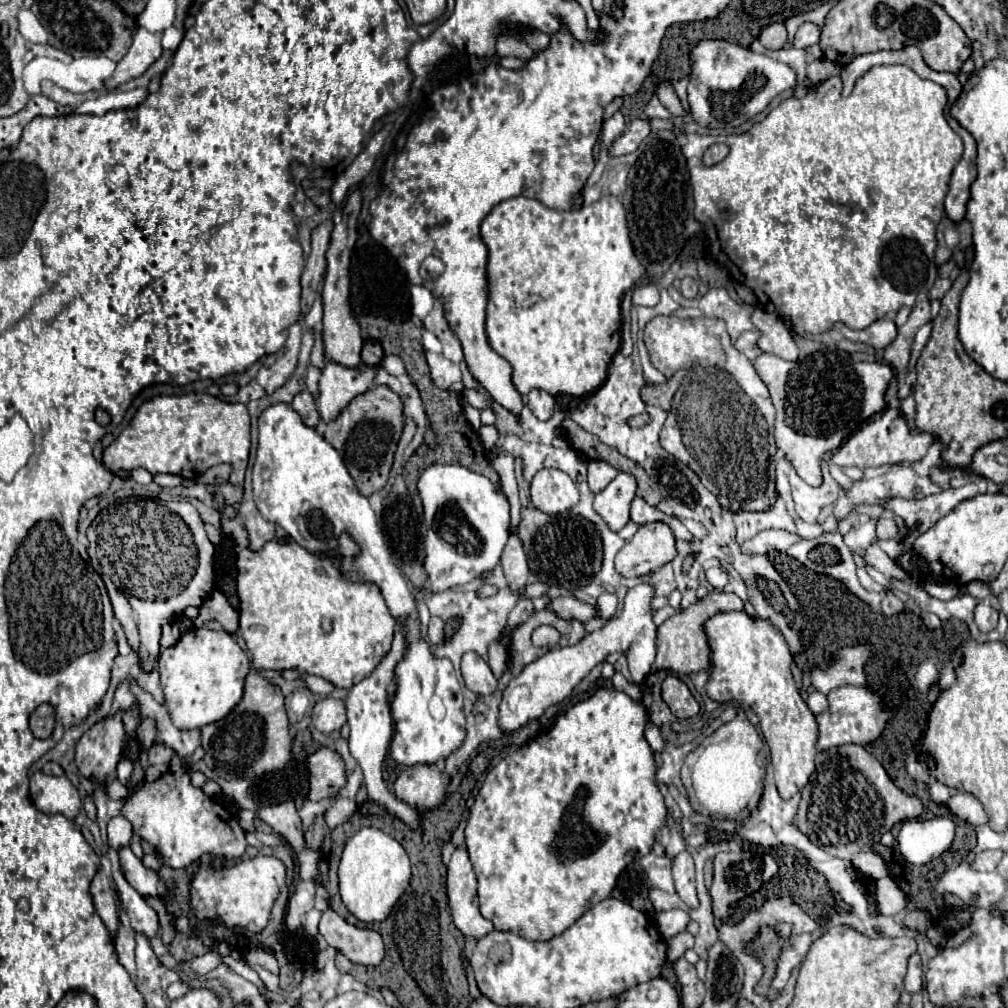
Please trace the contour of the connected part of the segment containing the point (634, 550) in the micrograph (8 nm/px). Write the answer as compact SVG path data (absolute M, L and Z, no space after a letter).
M663 522L643 524L635 536L619 550L615 568L625 578L639 578L655 572L677 556L675 536Z

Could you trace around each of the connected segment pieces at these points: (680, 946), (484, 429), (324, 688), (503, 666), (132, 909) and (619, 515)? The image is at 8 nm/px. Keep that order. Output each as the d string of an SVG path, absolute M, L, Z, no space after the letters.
M677 934L677 936L673 936L669 940L669 952L667 952L669 962L679 960L685 954L685 950L689 950L689 948L693 948L693 936L691 934Z
M495 424L481 426L479 428L479 438L481 438L483 447L491 450L497 441L497 426Z
M303 674L301 680L303 680L305 686L307 686L311 692L315 692L315 694L323 694L323 696L327 696L327 694L333 690L333 684L327 682L327 680L323 680L323 678L319 678L319 676Z
M491 646L487 664L493 670L495 678L501 678L501 674L507 670L507 650L503 646Z
M109 850L109 858L111 858L111 876L115 882L115 888L119 892L119 900L121 900L121 908L129 914L129 922L131 928L137 934L143 934L147 938L155 938L159 934L159 922L157 922L157 914L147 906L145 898L139 896L129 882L123 878L121 870L119 870L119 856L117 850Z
M619 472L603 492L595 494L595 510L611 530L619 532L629 522L629 508L637 492L637 480L629 472Z

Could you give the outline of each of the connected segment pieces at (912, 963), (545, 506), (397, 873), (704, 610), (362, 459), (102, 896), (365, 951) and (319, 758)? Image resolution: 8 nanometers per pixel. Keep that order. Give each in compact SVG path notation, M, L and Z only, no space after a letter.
M913 954L909 958L909 970L905 976L905 990L909 994L917 994L923 990L923 964L919 954Z
M543 468L531 480L531 502L545 514L561 514L579 502L579 490L563 470Z
M361 828L345 844L339 864L339 894L361 922L381 922L389 916L401 892L409 886L411 864L405 848L379 828Z
M709 592L705 598L691 604L687 610L679 610L671 618L667 618L657 628L657 658L653 662L653 672L657 670L669 670L669 672L699 672L709 668L709 646L707 638L703 634L703 622L717 614L717 612L729 612L729 610L743 610L743 600L735 594L727 592Z
M377 386L377 390L365 392L357 396L335 420L327 424L325 440L341 452L349 474L355 480L357 490L363 496L371 496L373 492L381 490L387 482L393 454L403 432L403 406L399 396L389 390L387 386Z
M101 870L91 880L91 896L93 896L93 904L95 904L101 920L109 928L111 936L115 936L117 926L119 926L119 916L117 916L117 902L115 902L115 894L113 894L113 882Z
M331 908L323 912L319 922L319 934L329 946L343 952L351 962L377 966L383 960L383 940L375 930L357 928L347 924Z
M319 748L315 754L309 754L305 760L305 768L309 772L307 798L313 802L337 796L345 786L347 776L343 760L329 748Z

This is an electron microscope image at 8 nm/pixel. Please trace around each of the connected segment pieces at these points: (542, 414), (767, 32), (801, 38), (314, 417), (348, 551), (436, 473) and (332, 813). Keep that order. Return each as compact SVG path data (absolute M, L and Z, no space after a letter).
M531 390L527 394L527 406L539 420L549 420L555 412L555 398L545 390Z
M781 22L765 26L765 28L761 30L761 34L759 34L759 42L761 42L765 48L769 48L769 50L779 50L779 48L783 48L783 46L787 44L787 30L785 30L785 26L783 26Z
M805 22L797 30L795 40L793 40L793 46L795 48L805 48L805 46L817 44L819 42L819 36L821 36L821 26L817 26L813 22Z
M299 392L295 398L293 398L293 410L299 412L299 416L303 418L305 424L309 426L317 426L319 422L319 412L317 412L317 406L315 406L315 398L309 394L309 392Z
M343 532L339 538L339 544L337 544L337 554L343 558L351 558L351 556L357 556L359 552L361 552L361 548L357 546L357 542L347 532Z
M433 464L423 470L417 482L419 496L425 508L425 522L427 522L427 540L425 540L425 570L429 574L429 588L431 592L445 592L453 586L463 586L473 578L483 576L485 572L493 570L499 562L501 550L509 538L509 502L503 494L499 494L497 486L459 464Z
M339 796L339 798L335 798L333 806L325 812L325 822L333 830L335 826L339 826L345 820L349 820L355 810L357 810L357 802L353 798L341 798Z

